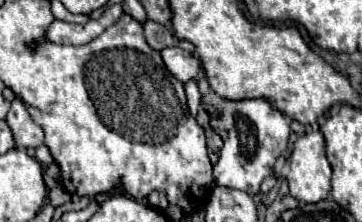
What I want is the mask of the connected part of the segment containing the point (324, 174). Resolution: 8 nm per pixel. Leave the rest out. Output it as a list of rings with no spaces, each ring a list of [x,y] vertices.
[[[309,132],[295,140],[293,152],[289,156],[289,172],[287,172],[287,184],[293,198],[301,202],[319,202],[329,196],[331,190],[331,166],[325,156],[325,140],[321,132]]]

